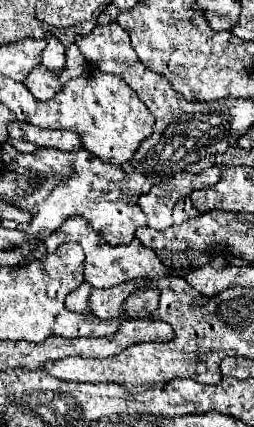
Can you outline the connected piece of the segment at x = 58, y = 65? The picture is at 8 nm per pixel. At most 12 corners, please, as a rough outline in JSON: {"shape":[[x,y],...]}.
{"shape":[[46,33],[42,65],[50,71],[64,67],[66,47],[54,33]]}

